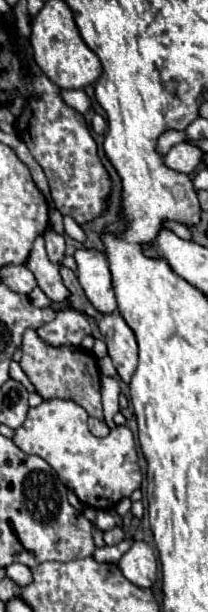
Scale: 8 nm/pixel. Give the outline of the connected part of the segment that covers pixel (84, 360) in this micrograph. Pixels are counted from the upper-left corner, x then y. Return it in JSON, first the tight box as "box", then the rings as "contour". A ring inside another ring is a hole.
{"box":[20,330,104,420],"contour":[[[28,330],[28,332],[24,332],[24,340],[22,340],[20,366],[44,400],[52,400],[52,398],[72,400],[72,402],[80,404],[88,412],[88,416],[104,420],[102,402],[100,402],[98,360],[90,352],[86,352],[84,348],[70,346],[70,344],[64,344],[60,348],[52,348],[50,344],[44,344],[44,340],[40,340],[36,330]],[[96,380],[98,380],[98,388],[96,388]]]}

